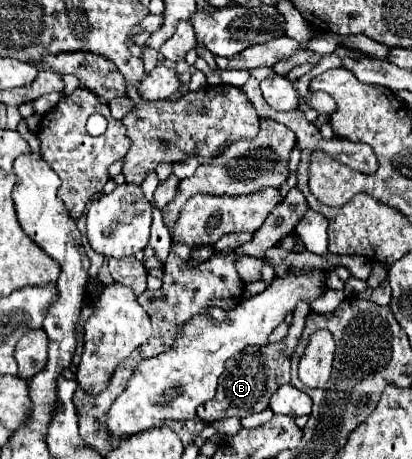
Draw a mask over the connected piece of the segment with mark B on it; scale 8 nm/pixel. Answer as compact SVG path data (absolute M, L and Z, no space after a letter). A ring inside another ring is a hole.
M307 303L303 307L295 309L295 317L290 313L285 318L289 327L289 335L279 343L269 343L265 347L249 347L249 351L241 351L241 355L235 355L227 361L225 371L221 375L221 383L217 387L215 397L209 403L203 403L197 407L197 417L203 421L211 419L225 419L225 417L247 417L251 413L259 413L269 407L271 395L285 383L289 383L289 359L299 343L303 323L307 317Z

